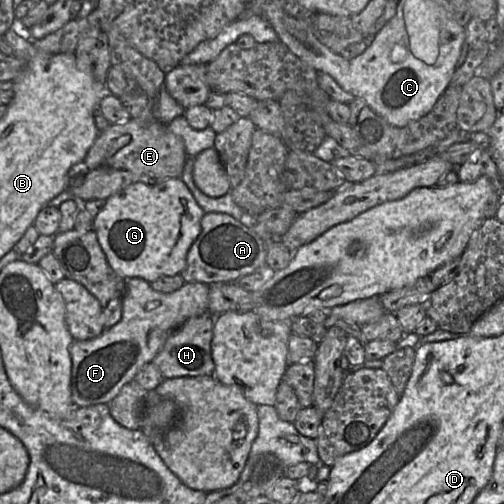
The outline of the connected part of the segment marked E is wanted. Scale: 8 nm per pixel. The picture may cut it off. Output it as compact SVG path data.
M133 119L111 124L100 132L89 149L86 157L73 165L68 172L68 189L72 194L85 201L93 199L108 199L118 191L136 182L156 183L168 178L180 178L187 160L183 140L172 133L168 126L154 122L148 127L141 126Z

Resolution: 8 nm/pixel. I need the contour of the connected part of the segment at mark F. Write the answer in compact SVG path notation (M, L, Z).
M142 278L126 279L121 320L93 339L75 340L69 348L74 405L88 407L114 399L125 384L134 381L143 365L152 362L177 327L191 317L209 313L209 288L205 283L189 282L172 293L160 293Z

